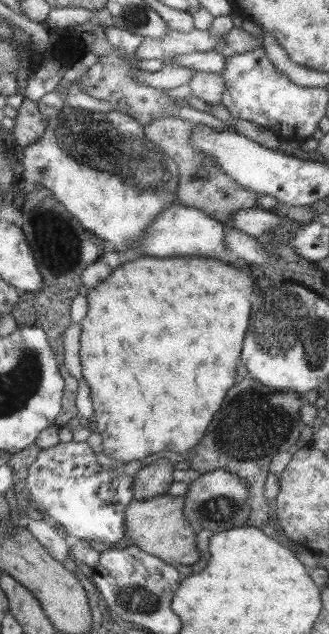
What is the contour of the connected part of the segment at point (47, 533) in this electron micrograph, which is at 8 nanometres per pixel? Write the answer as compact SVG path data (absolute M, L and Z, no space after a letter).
M46 517L41 520L30 519L26 528L55 561L61 564L66 557L70 556L69 548L65 544L64 534Z

